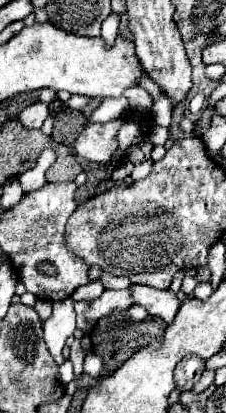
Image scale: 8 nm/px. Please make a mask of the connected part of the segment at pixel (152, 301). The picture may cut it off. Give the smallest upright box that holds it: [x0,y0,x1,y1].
[129,285,179,323]

